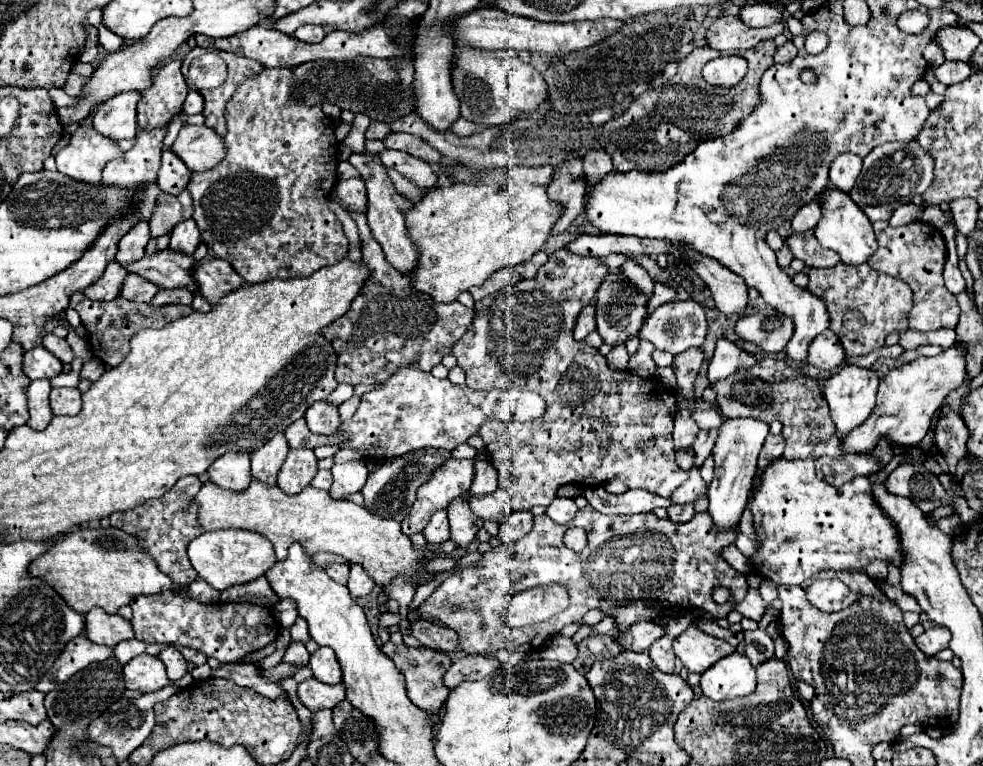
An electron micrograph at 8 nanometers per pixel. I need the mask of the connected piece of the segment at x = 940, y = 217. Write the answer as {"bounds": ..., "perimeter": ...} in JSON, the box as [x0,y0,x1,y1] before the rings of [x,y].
{"bounds":[922,205,947,229],"perimeter":[[[928,205],[925,207],[922,220],[938,229],[947,222],[947,218],[938,205]]]}

